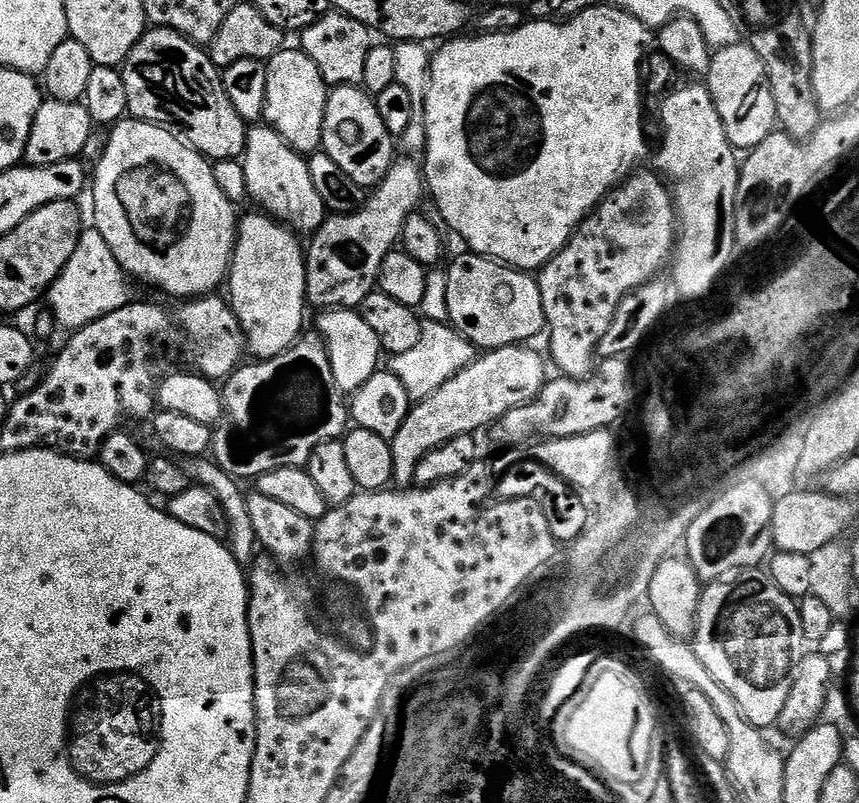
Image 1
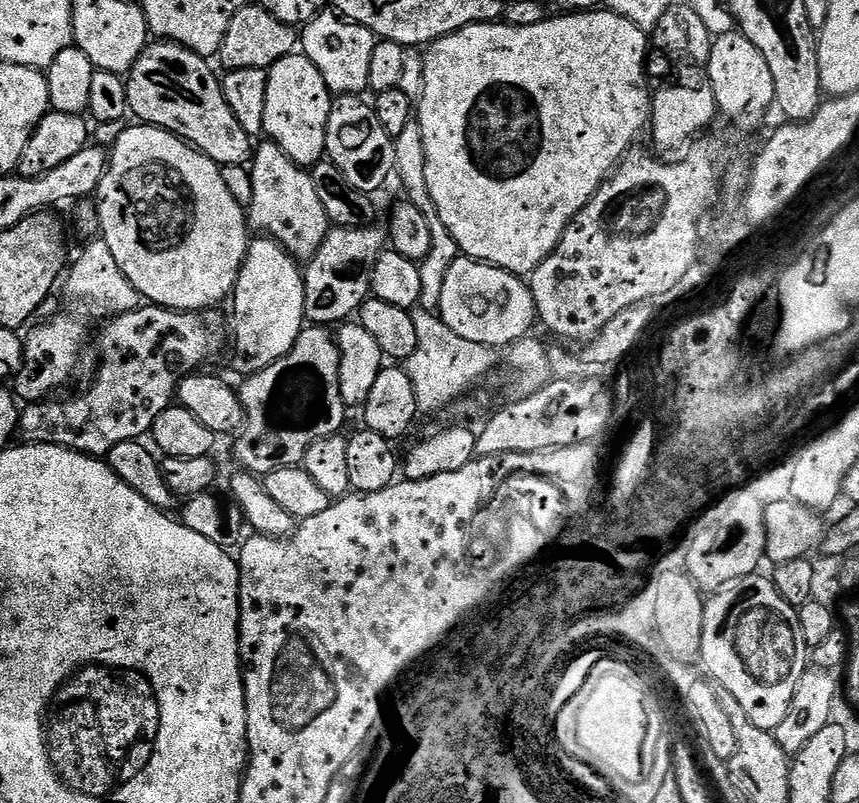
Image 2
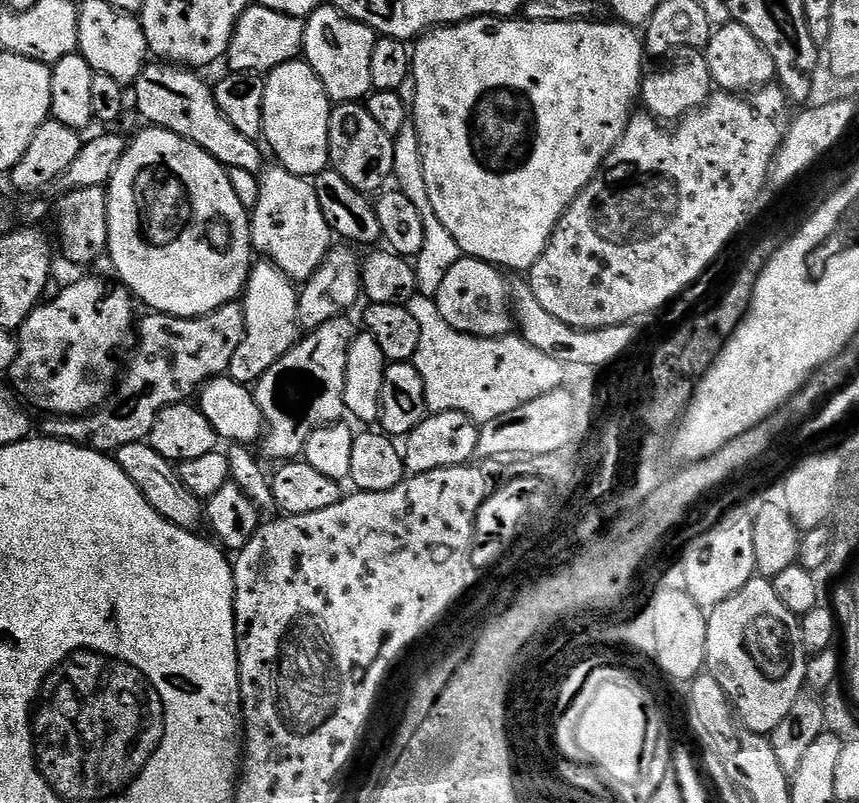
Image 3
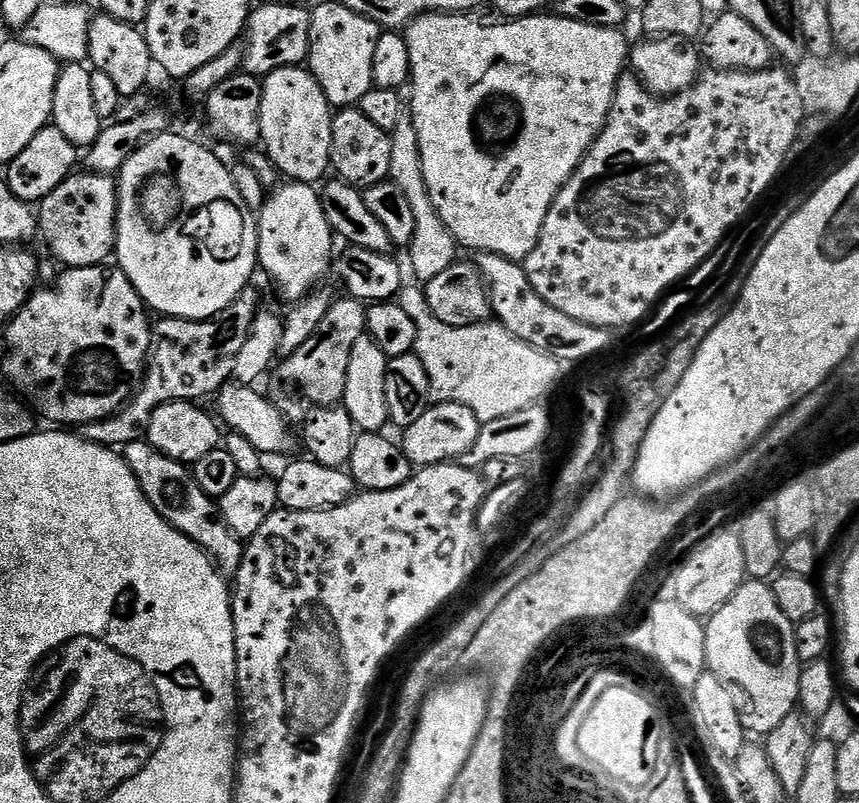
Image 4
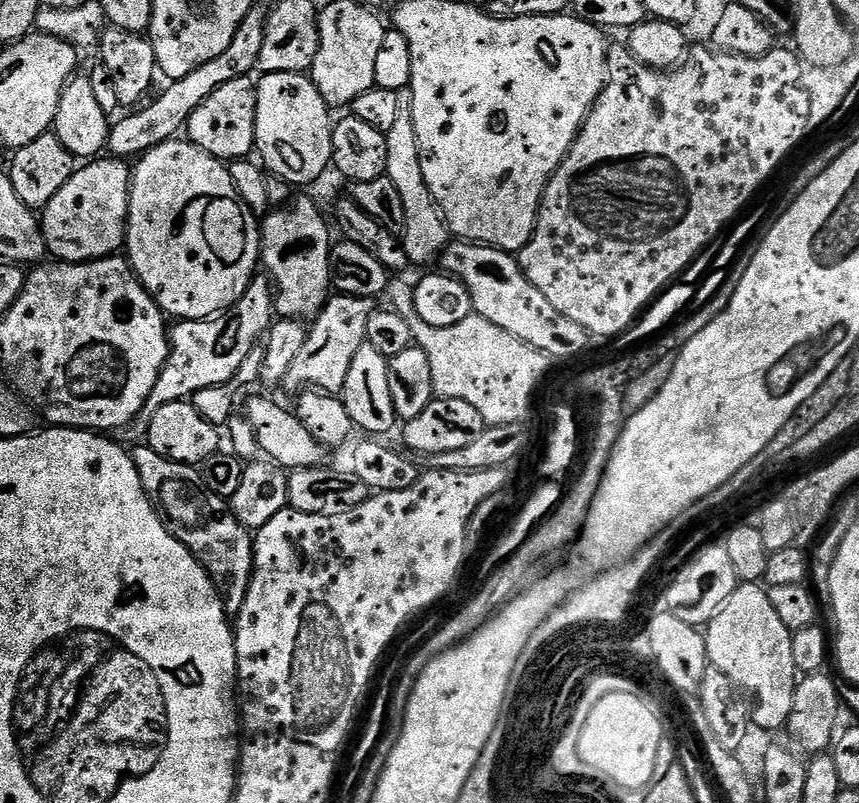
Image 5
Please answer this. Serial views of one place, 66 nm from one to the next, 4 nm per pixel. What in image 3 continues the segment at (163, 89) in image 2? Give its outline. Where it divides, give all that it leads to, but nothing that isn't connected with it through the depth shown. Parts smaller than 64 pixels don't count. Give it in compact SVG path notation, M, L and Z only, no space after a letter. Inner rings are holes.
M171 62L149 63L134 85L137 110L148 119L149 125L164 128L167 132L194 142L227 169L263 173L266 163L264 164L264 156L260 153L261 145L239 132L230 122L230 118L222 114L213 85L208 85L200 76L203 75L199 71L187 66L177 66Z

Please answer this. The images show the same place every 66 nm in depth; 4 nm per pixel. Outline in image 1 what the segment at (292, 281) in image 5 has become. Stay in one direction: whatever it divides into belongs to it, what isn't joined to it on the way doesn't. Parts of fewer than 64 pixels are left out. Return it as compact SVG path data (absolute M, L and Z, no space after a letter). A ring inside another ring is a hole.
M249 127L242 163L251 203L261 204L264 207L261 209L267 215L297 234L320 231L326 219L326 209L318 190L314 190L314 178L310 178L308 160L294 151L273 128Z

